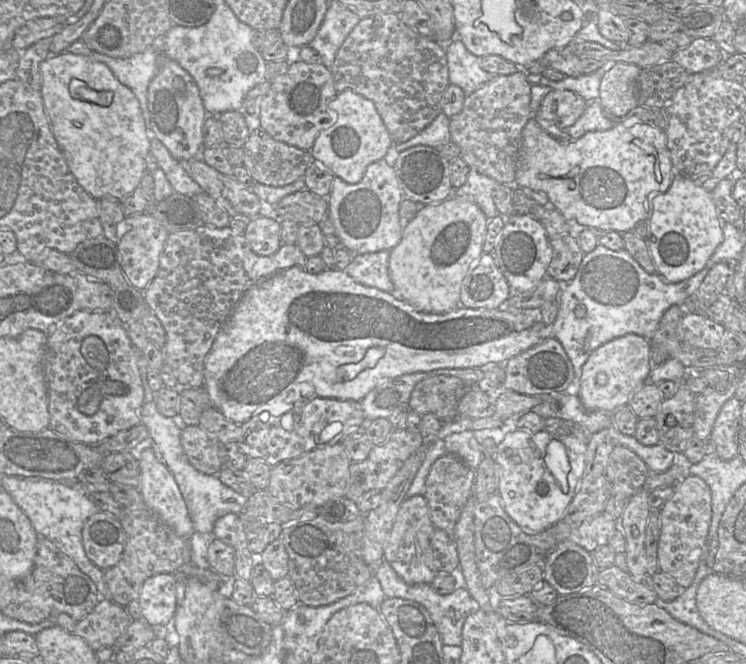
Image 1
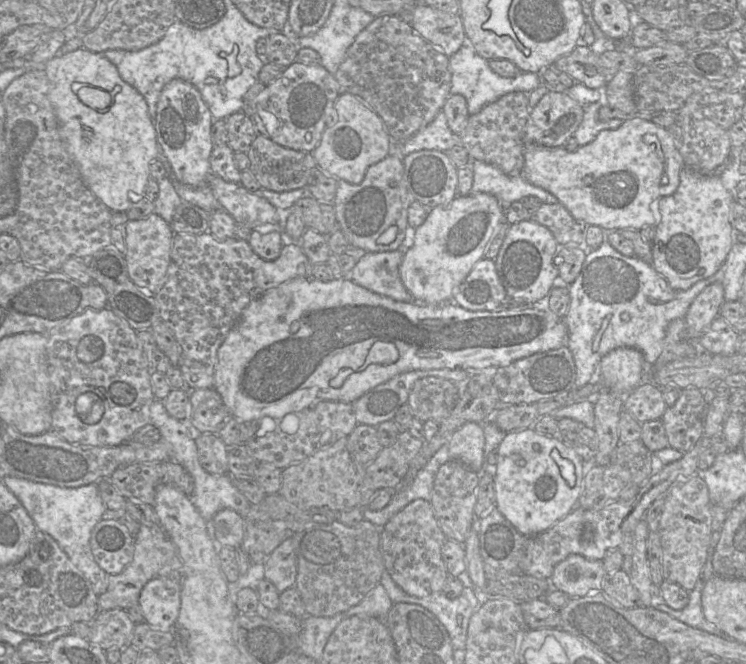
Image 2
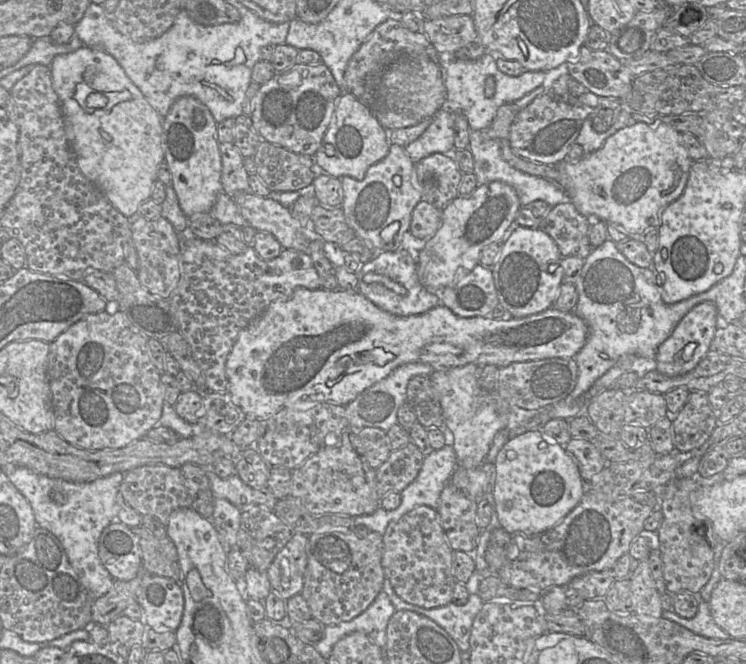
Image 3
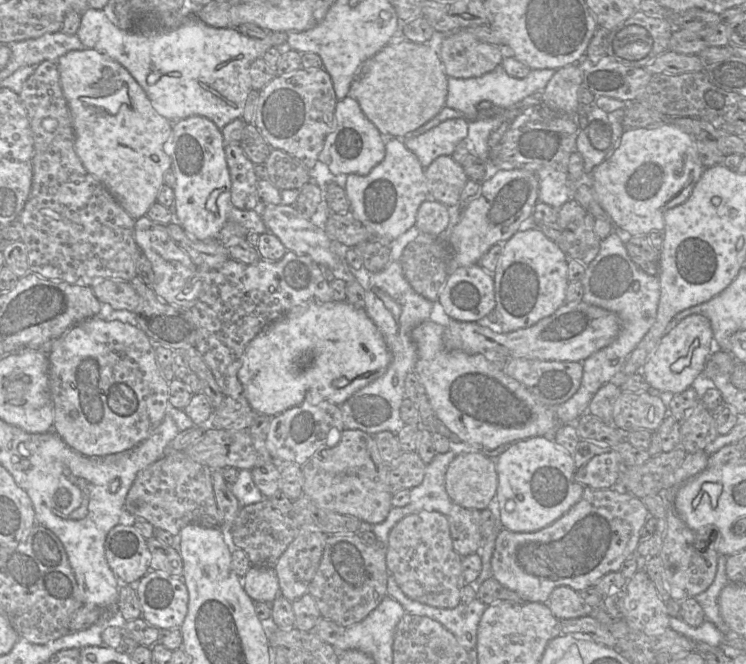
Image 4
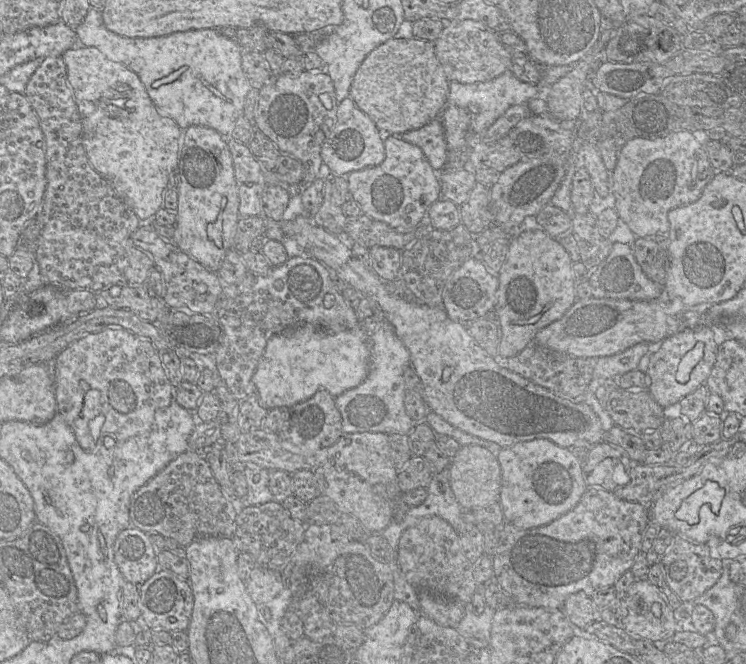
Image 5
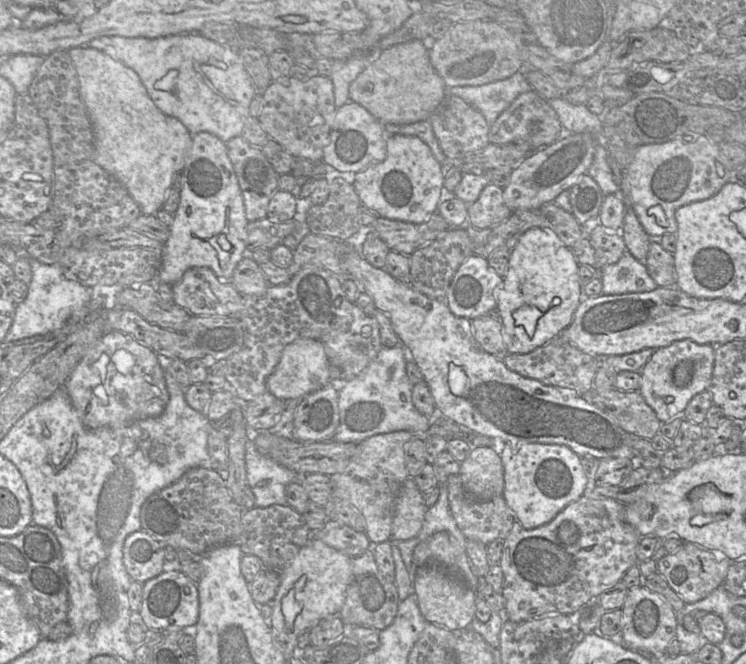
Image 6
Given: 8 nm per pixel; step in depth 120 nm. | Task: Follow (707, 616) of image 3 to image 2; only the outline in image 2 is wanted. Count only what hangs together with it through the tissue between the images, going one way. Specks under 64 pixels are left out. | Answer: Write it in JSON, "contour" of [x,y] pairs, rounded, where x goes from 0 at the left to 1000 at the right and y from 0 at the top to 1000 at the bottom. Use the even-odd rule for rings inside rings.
{"contour":[[[930,884],[924,890],[924,907],[914,919],[903,919],[885,902],[877,902],[874,913],[926,944],[968,961],[979,961],[945,931],[940,905],[941,889]]]}

